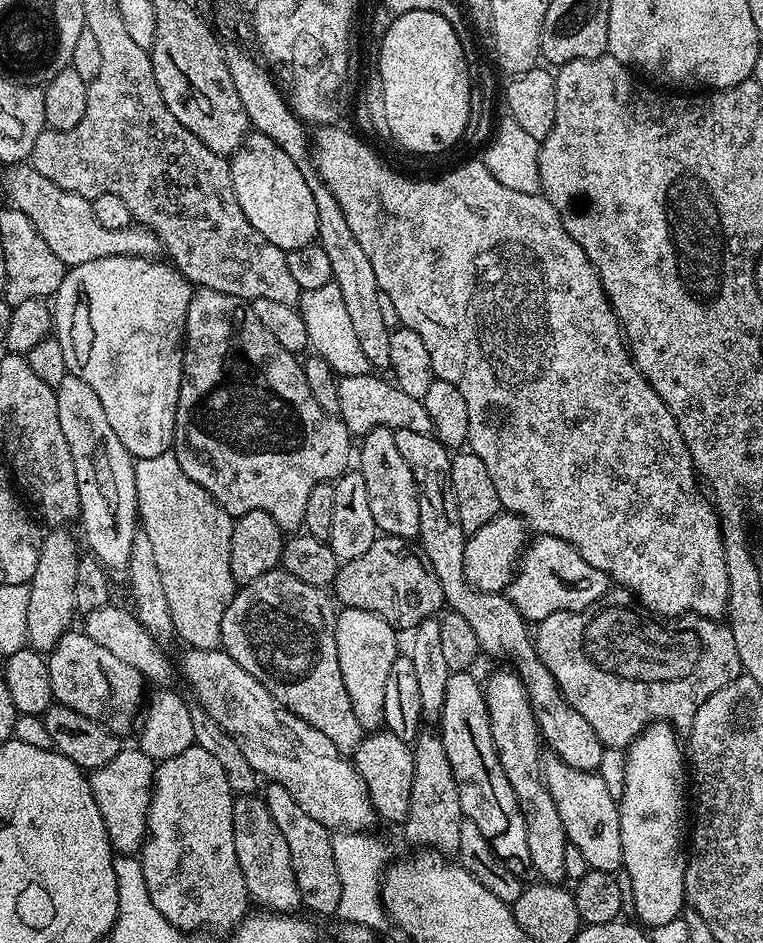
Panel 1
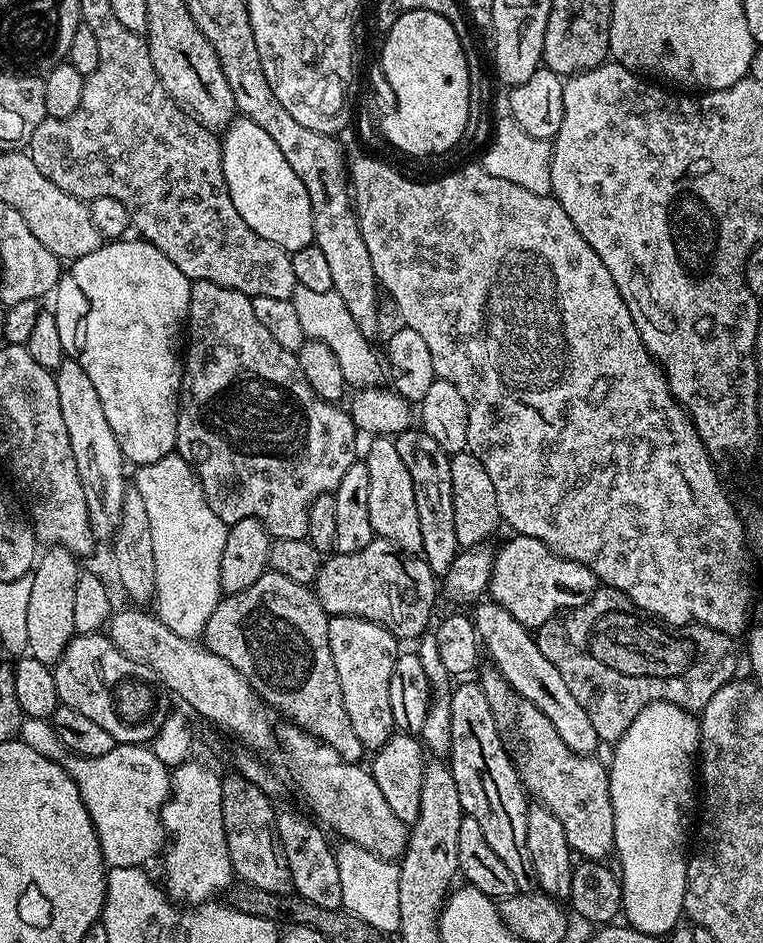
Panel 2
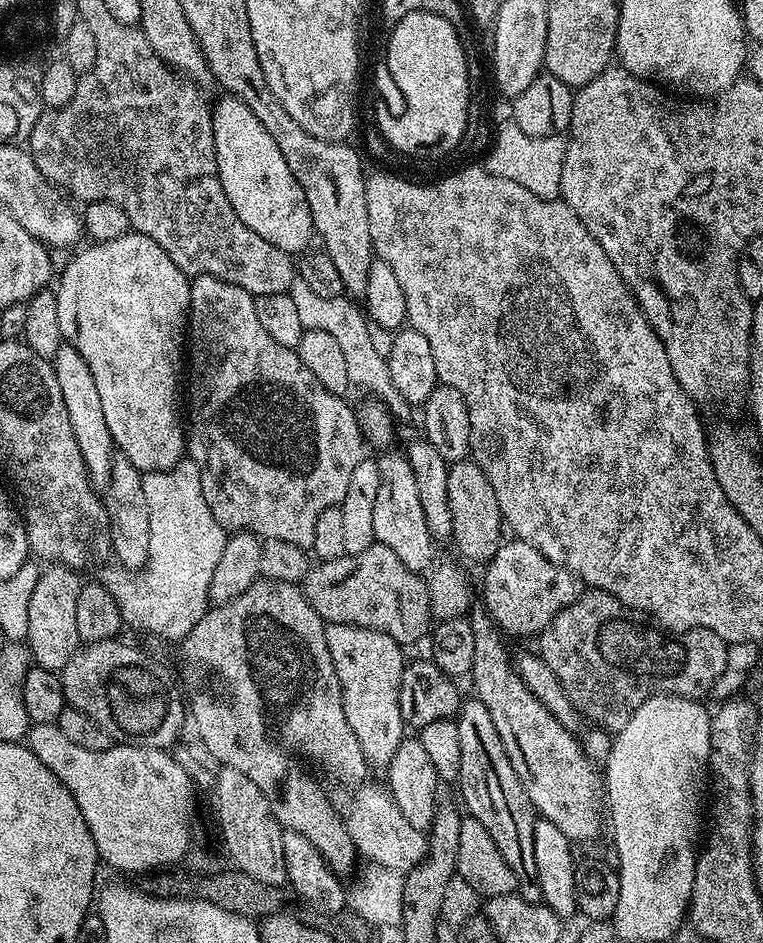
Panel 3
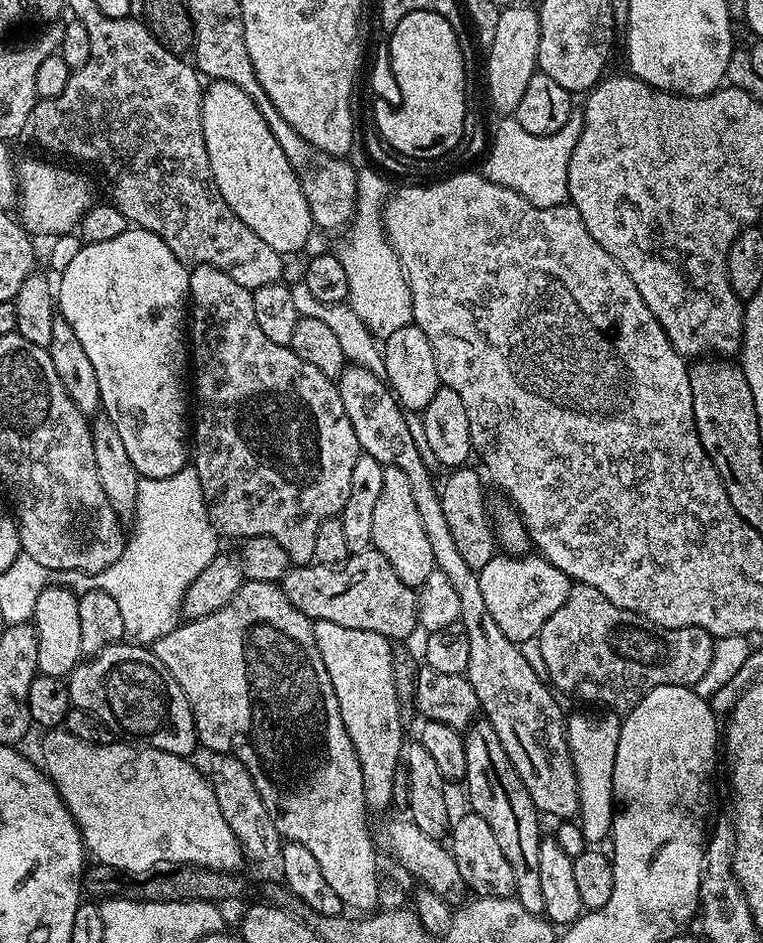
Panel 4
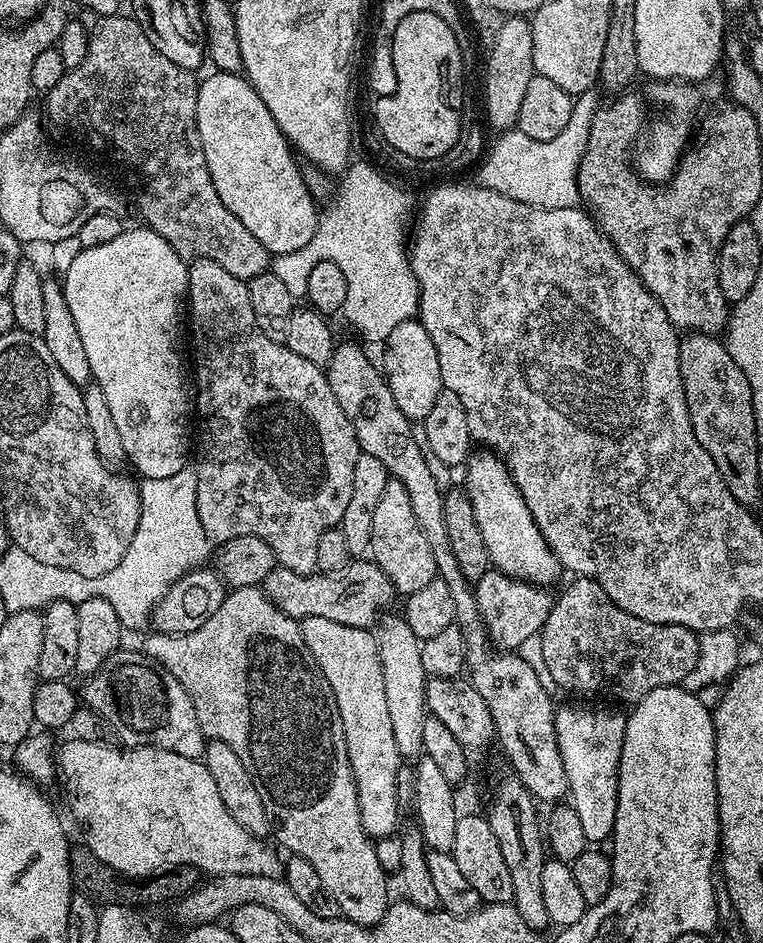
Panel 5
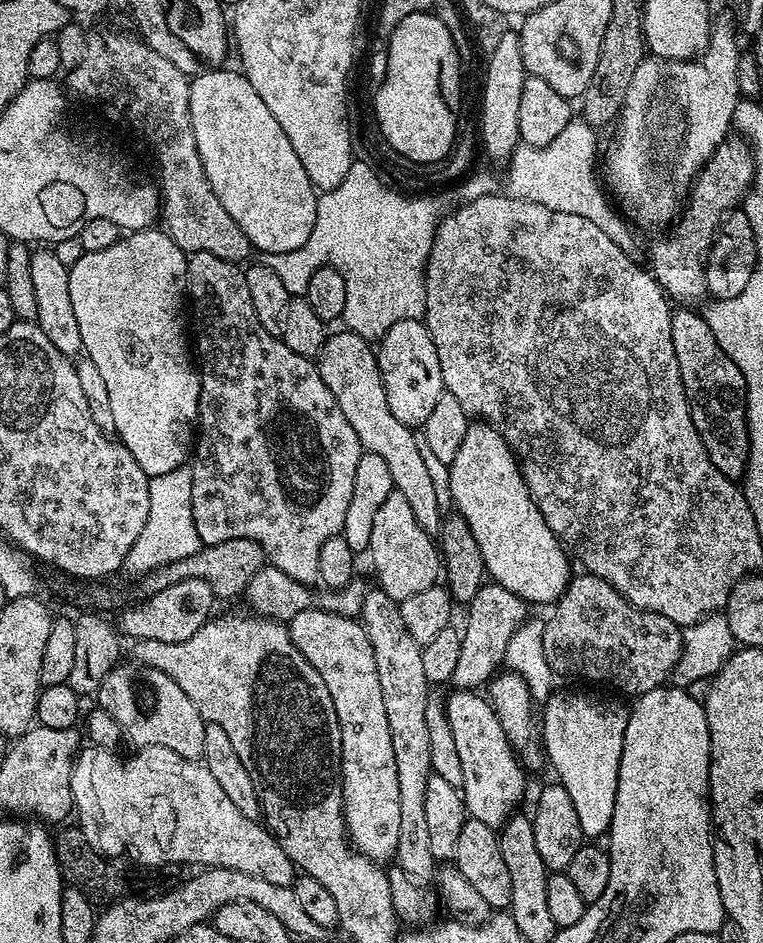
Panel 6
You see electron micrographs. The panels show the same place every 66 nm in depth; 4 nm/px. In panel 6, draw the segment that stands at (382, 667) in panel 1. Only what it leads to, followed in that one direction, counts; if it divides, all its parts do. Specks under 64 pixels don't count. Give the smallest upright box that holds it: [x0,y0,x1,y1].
[287,606,402,862]

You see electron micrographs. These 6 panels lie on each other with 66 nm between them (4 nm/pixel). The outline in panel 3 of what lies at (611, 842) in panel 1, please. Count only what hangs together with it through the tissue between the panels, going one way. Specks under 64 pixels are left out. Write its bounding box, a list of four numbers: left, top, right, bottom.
[466,603,600,842]

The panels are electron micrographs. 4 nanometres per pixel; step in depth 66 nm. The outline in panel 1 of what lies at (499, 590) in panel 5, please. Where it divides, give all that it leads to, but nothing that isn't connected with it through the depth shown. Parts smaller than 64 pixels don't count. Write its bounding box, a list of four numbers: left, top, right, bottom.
[506,535,610,622]

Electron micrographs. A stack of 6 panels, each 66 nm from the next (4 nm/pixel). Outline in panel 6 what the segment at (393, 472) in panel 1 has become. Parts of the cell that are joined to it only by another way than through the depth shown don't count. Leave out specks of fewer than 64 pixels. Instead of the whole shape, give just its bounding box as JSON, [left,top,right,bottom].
[367,491,442,601]

